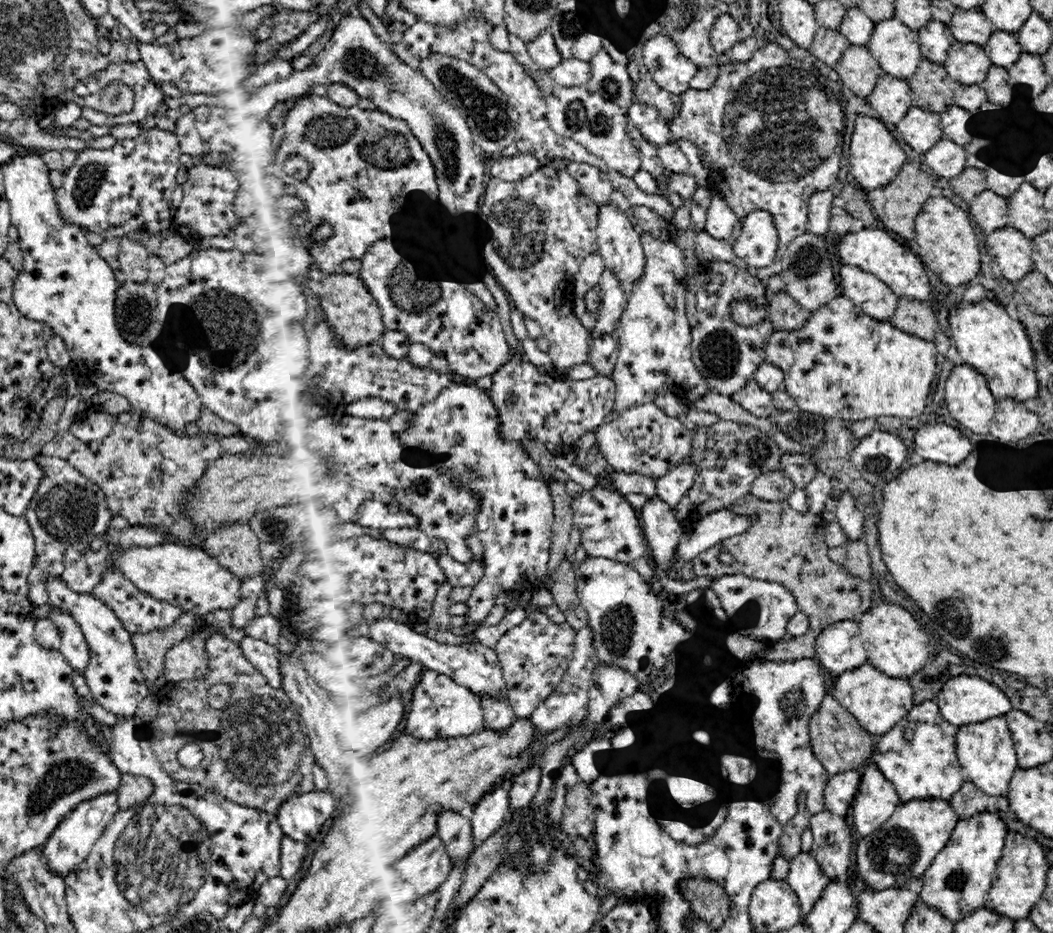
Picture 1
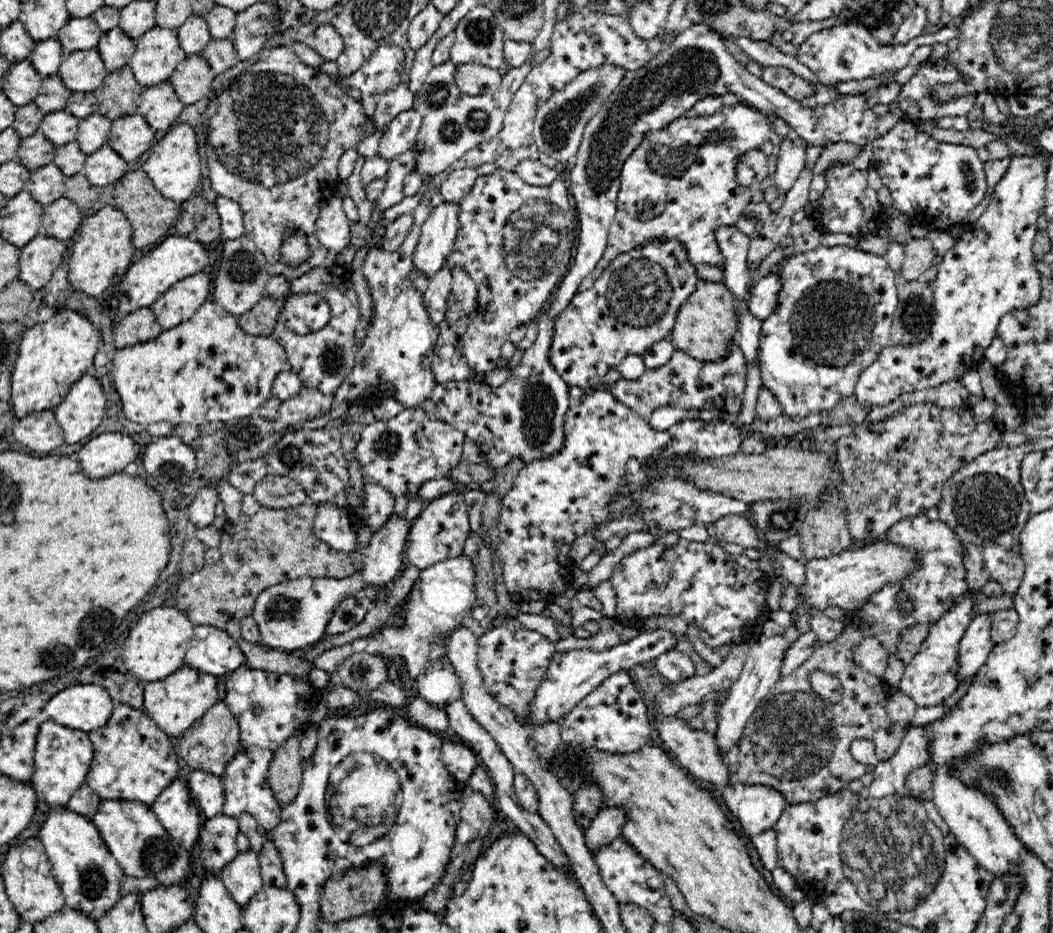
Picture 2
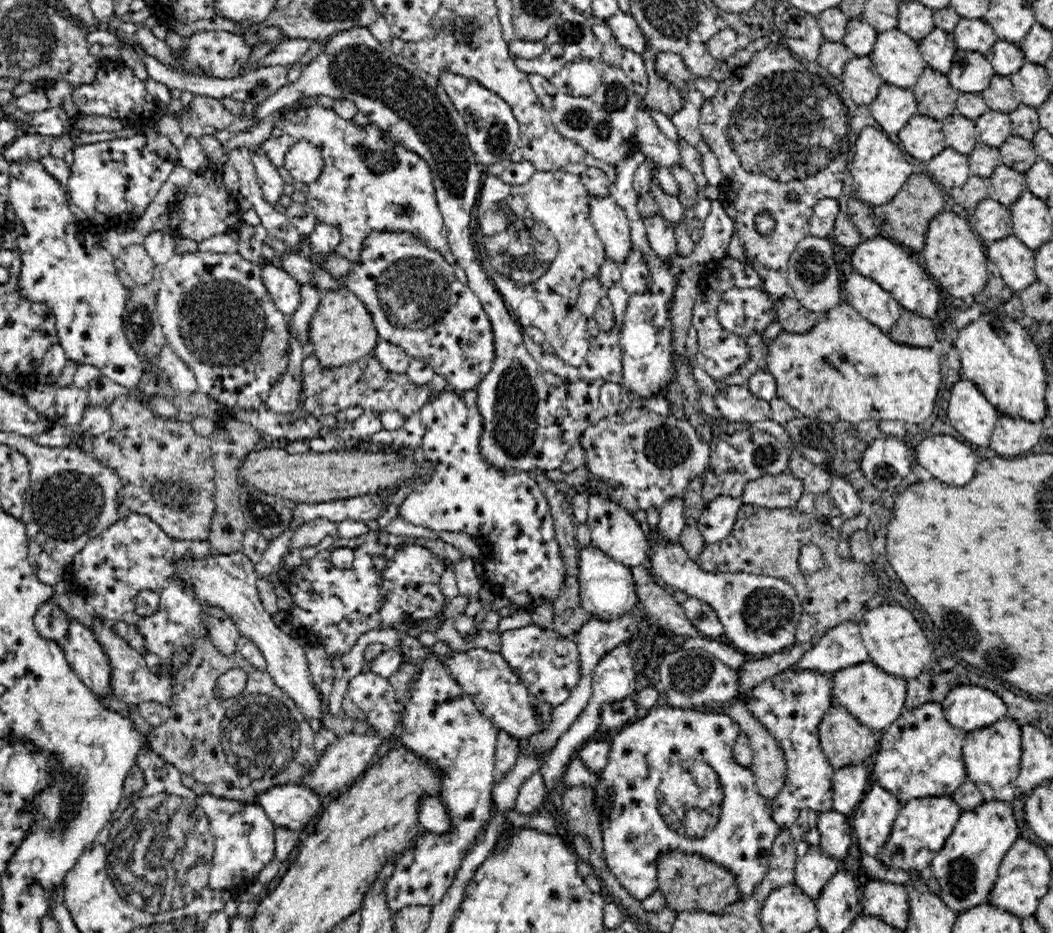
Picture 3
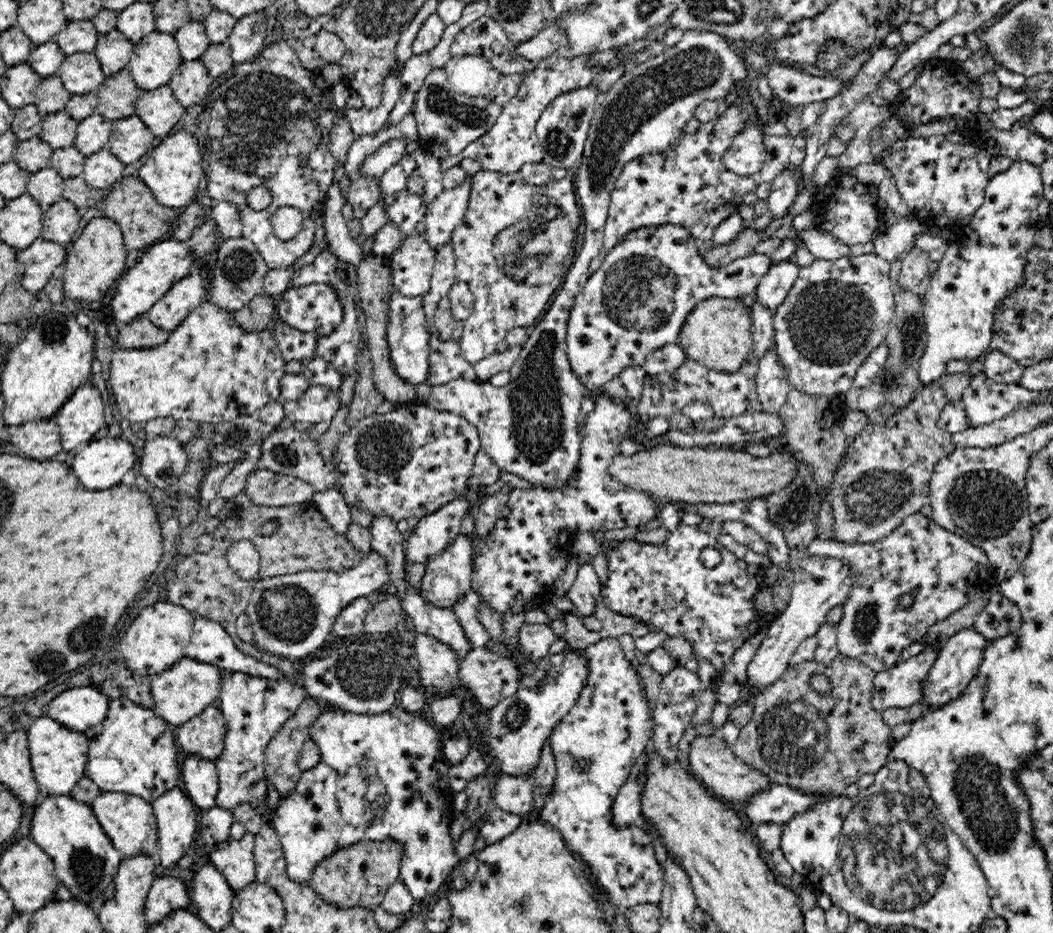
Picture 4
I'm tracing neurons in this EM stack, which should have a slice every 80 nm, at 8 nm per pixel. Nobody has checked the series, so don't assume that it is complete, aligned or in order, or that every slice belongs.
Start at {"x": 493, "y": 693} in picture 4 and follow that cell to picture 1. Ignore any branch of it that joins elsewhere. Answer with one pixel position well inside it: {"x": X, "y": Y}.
{"x": 535, "y": 657}

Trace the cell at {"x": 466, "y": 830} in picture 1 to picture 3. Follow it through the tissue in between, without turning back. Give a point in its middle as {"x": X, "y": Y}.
{"x": 432, "y": 816}

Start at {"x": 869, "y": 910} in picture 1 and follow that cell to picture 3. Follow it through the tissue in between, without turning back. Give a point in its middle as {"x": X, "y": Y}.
{"x": 889, "y": 901}

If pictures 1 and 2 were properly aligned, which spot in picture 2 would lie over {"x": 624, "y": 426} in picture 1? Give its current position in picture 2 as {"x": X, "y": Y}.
{"x": 427, "y": 432}

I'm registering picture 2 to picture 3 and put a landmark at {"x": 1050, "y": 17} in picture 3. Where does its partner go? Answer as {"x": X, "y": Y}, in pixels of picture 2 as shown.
{"x": 2, "y": 17}

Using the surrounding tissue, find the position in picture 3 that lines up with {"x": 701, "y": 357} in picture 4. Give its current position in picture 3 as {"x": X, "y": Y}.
{"x": 351, "y": 357}

